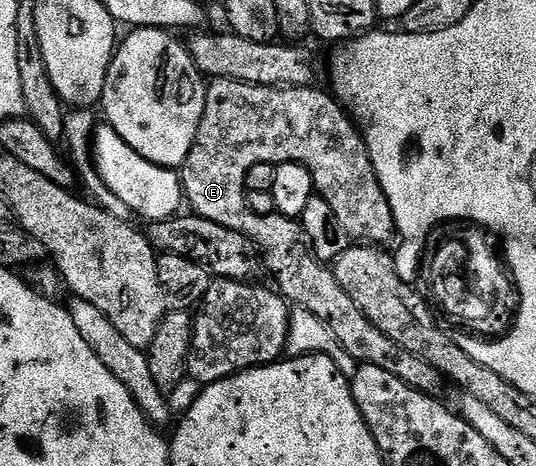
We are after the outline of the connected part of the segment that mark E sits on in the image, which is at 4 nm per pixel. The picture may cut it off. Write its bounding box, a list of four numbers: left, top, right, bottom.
[179,78,443,396]

